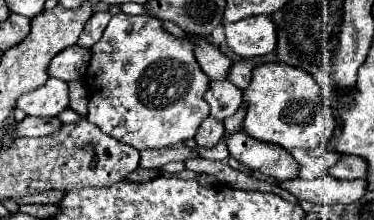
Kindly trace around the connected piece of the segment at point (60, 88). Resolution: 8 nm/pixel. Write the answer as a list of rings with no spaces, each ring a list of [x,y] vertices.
[[[47,79],[43,87],[19,97],[17,107],[33,117],[57,117],[69,107],[67,83],[59,79]]]

